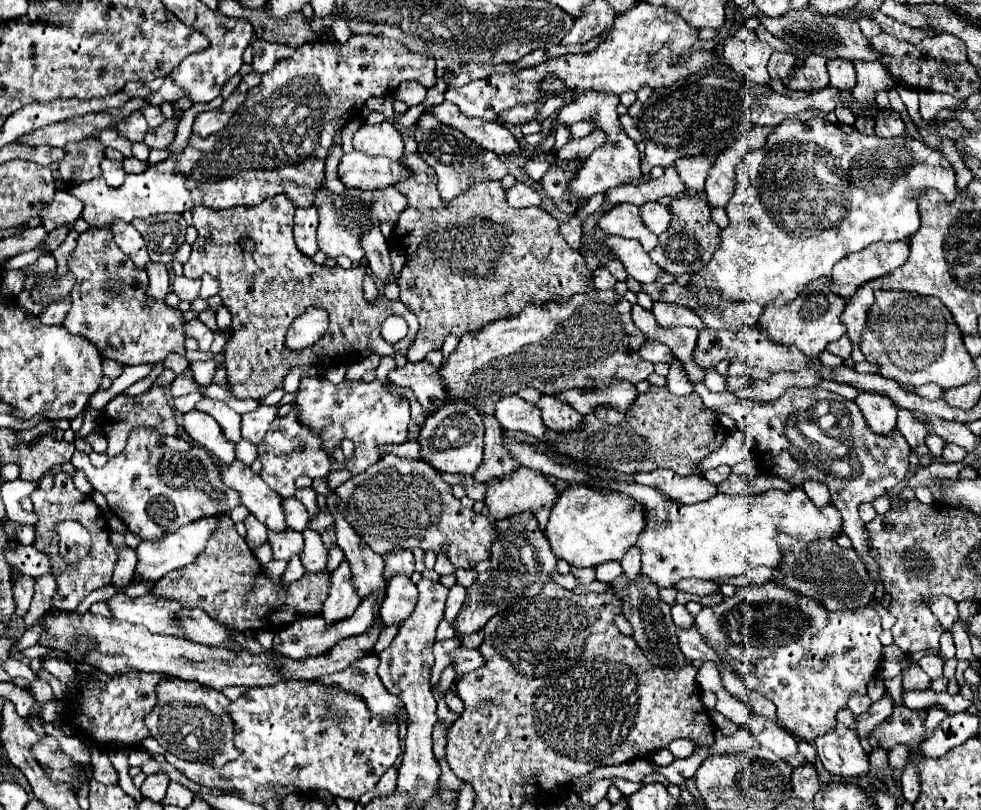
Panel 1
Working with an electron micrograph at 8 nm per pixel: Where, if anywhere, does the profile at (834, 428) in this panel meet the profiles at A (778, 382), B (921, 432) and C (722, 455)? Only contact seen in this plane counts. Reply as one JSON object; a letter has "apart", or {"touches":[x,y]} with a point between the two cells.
{"A":{"touches":[777,398]},"B":{"touches":[903,437]},"C":{"touches":[751,437]}}

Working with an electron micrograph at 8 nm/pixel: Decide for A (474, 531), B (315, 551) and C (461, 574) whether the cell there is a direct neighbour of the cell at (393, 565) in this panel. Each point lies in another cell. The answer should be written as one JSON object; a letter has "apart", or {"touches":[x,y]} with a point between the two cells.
{"A":{"touches":[397,548]},"B":"apart","C":"apart"}

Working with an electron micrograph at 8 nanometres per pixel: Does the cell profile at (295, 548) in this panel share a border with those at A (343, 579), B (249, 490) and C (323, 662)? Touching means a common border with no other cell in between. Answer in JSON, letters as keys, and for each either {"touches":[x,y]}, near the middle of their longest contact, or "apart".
{"A":"apart","B":{"touches":[278,532]},"C":"apart"}

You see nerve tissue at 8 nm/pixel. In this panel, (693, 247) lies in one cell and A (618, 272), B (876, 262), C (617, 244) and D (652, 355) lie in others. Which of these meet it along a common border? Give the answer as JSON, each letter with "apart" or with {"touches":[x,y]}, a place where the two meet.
{"A":"apart","B":"apart","C":{"touches":[654,261]},"D":"apart"}

